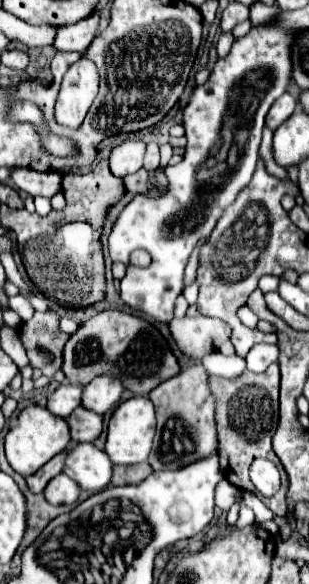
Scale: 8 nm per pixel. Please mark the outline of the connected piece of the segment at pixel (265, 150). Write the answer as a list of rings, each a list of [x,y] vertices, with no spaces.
[[[265,127],[265,129],[263,129],[263,141],[261,141],[259,157],[261,157],[261,161],[265,163],[265,169],[267,169],[271,175],[281,177],[281,179],[287,179],[287,177],[289,177],[287,171],[285,171],[283,167],[275,165],[275,161],[273,161],[273,157],[271,157],[271,139],[273,139],[273,131]]]

